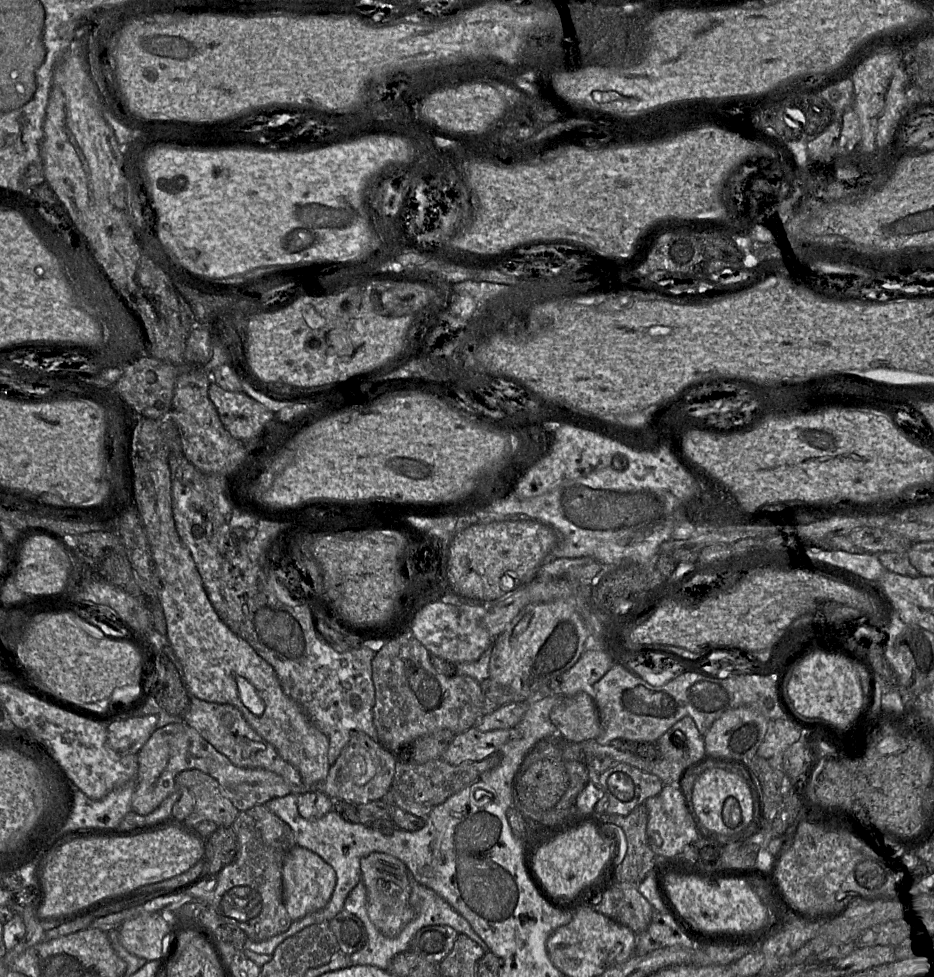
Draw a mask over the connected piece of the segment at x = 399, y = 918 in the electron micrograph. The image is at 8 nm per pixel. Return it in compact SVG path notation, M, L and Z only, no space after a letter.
M373 852L363 857L360 866L369 919L384 936L397 936L415 915L415 908L410 904L412 886L408 867L397 857L382 852Z

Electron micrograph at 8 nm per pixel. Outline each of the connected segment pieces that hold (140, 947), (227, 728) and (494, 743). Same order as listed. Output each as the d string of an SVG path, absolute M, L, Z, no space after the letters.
M158 912L142 913L132 919L125 921L117 929L122 946L130 953L147 961L164 961L172 950L171 942L178 933L178 928L170 926L169 919Z
M190 696L190 704L184 713L183 721L195 729L234 765L241 768L265 769L280 775L291 785L300 786L303 784L296 768L284 760L276 748L248 724L236 707L229 704L207 702Z
M475 725L455 734L443 754L450 763L481 761L491 755L500 754L510 737L511 729L481 730Z

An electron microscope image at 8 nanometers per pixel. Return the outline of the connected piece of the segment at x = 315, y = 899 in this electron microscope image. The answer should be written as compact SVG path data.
M300 846L288 852L283 866L284 902L292 919L321 910L330 900L336 883L334 869L314 852Z

